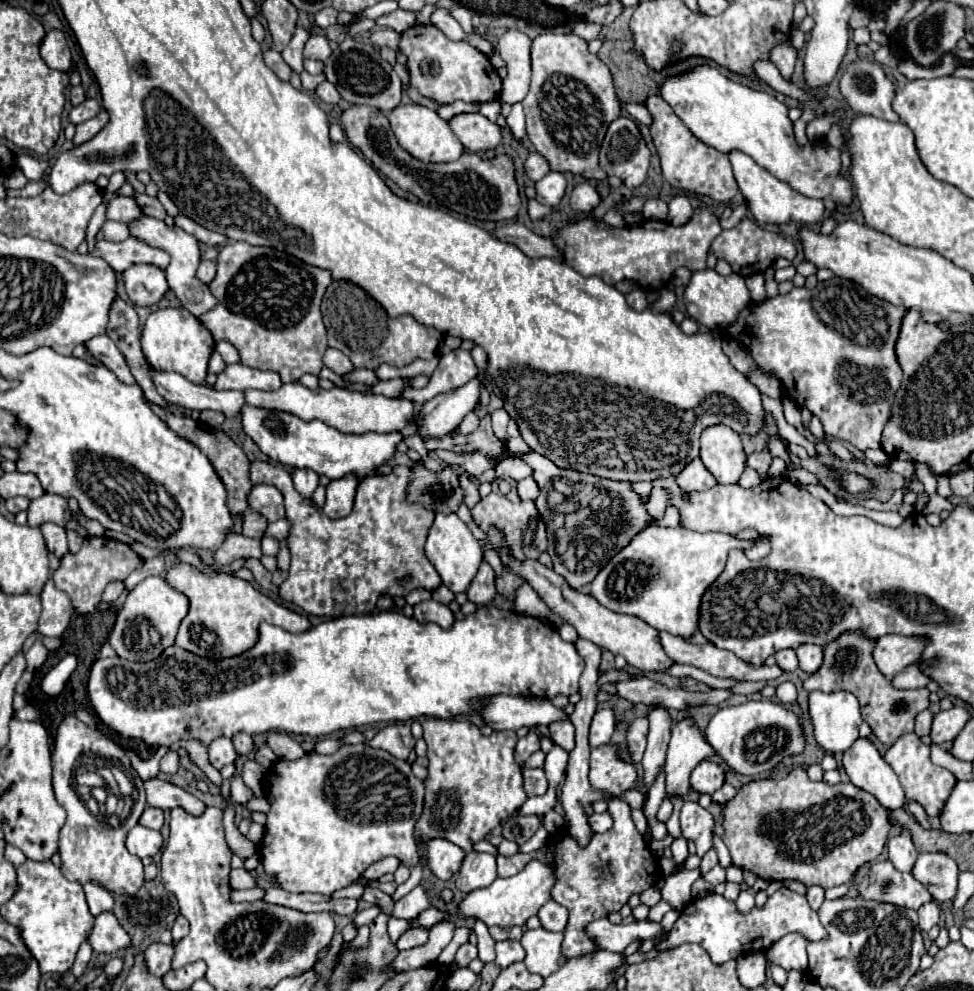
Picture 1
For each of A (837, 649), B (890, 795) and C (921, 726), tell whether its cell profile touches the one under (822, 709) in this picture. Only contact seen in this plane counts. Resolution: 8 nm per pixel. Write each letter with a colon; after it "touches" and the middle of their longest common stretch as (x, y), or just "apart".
A: touches (844, 691)
B: touches (852, 745)
C: apart

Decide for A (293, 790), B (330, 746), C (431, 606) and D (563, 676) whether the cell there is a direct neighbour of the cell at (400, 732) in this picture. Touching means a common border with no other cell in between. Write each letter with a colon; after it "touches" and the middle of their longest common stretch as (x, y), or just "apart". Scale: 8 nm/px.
A: touches (386, 751)
B: apart
C: apart
D: touches (394, 722)

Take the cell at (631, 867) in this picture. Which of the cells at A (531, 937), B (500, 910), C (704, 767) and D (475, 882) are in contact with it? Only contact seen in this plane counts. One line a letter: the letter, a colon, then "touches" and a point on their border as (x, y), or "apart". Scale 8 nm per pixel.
A: touches (561, 946)
B: touches (541, 860)
C: apart
D: touches (496, 866)

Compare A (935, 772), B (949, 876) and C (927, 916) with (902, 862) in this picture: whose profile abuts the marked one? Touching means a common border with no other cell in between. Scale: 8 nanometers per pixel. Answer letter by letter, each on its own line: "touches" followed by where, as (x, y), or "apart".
A: apart
B: touches (915, 862)
C: apart

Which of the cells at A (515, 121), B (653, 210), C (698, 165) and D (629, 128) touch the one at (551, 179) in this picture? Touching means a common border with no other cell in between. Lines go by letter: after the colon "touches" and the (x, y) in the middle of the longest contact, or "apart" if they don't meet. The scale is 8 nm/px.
A: apart
B: apart
C: apart
D: apart

